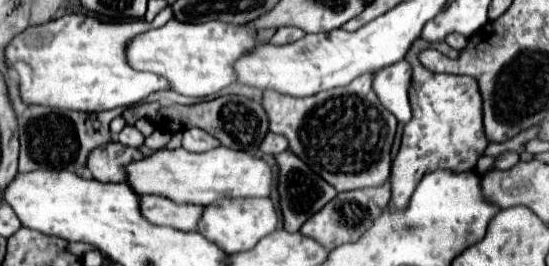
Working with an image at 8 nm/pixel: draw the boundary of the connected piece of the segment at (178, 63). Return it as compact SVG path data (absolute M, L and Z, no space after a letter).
M176 18L168 20L168 24L148 30L140 36L134 36L128 42L128 64L140 72L154 72L168 80L170 88L184 96L210 96L226 86L230 86L236 76L232 64L246 52L252 50L256 44L256 30L248 30L244 26L226 24L226 22L204 22L204 24L190 24L178 22Z

